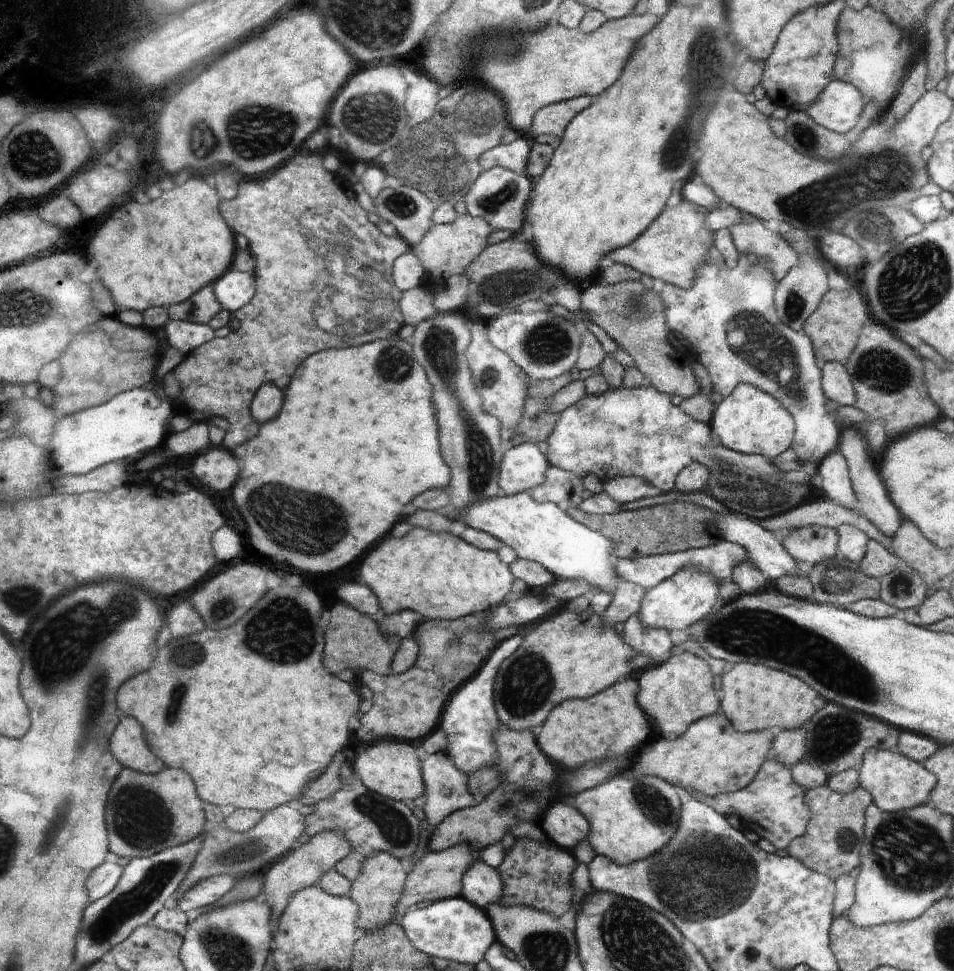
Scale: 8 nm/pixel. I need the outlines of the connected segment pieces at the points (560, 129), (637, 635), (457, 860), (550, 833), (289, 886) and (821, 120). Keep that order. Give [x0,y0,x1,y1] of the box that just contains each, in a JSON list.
[[533,95,596,139],[621,613,672,666],[394,845,478,923],[540,802,590,853],[264,830,353,920],[804,78,862,134]]

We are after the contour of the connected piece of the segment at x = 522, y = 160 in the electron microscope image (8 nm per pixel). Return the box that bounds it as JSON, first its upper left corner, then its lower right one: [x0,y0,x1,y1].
[479,134,531,173]

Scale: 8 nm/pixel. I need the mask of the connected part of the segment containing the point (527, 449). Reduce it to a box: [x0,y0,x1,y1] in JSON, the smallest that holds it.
[499,442,548,495]

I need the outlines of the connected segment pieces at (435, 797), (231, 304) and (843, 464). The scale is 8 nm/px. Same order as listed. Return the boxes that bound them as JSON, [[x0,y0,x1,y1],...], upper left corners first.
[[423,752,479,829],[213,268,258,313],[817,448,858,510]]

